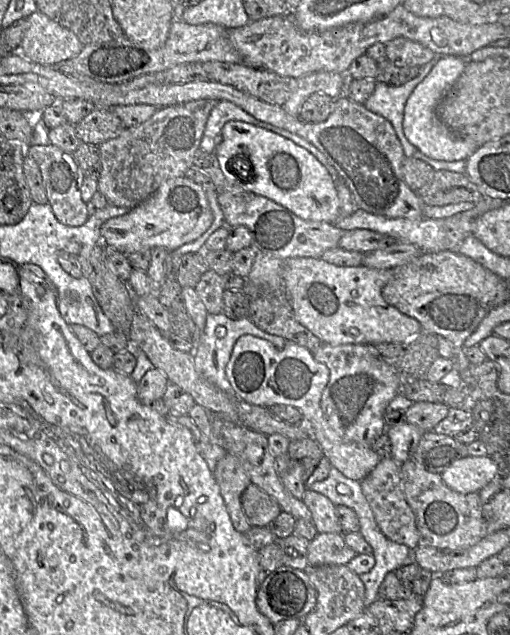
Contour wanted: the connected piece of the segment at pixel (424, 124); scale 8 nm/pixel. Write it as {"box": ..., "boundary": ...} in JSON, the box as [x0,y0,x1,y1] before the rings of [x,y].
{"box":[403,56,478,161],"boundary":[[[445,56],[440,59],[424,80],[416,86],[406,102],[403,118],[404,135],[429,158],[442,161],[467,160],[478,148],[472,140],[461,138],[451,132],[436,114],[438,104],[461,76],[467,62],[458,56]]]}

